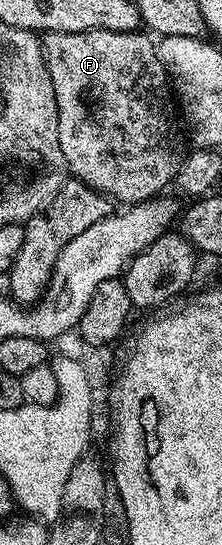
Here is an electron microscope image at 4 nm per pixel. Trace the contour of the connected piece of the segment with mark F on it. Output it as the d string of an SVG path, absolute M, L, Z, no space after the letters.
M96 28L82 32L47 32L41 36L51 86L55 86L57 95L59 147L63 149L69 176L82 180L89 188L108 196L110 201L122 200L125 206L162 195L181 169L187 152L177 133L179 116L175 111L169 73L163 62L159 62L154 41L149 41L148 35L141 35L140 31L116 32Z

